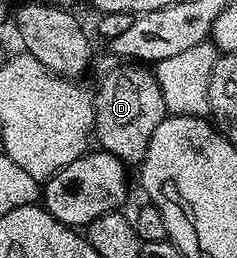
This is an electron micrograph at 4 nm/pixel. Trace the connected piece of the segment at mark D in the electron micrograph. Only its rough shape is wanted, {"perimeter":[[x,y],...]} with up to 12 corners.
{"perimeter":[[118,64],[99,83],[93,139],[142,164],[169,112],[150,66]]}

